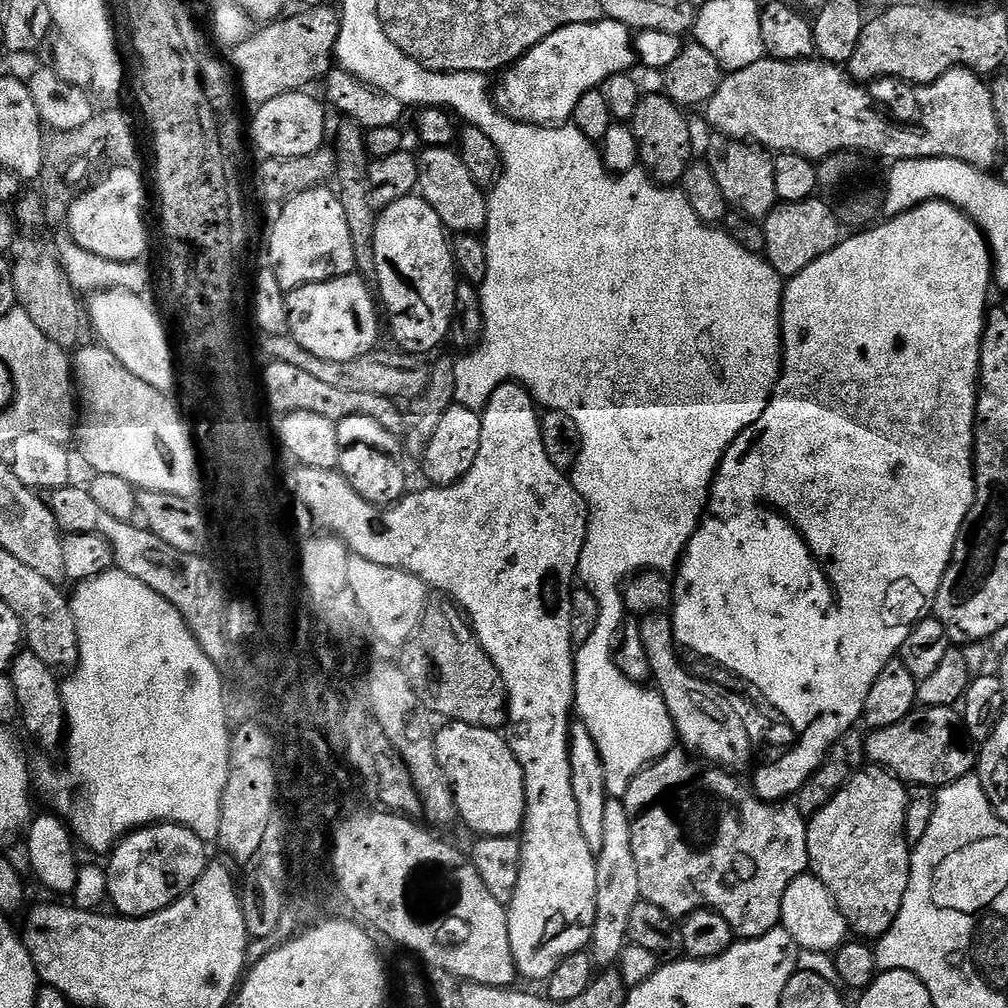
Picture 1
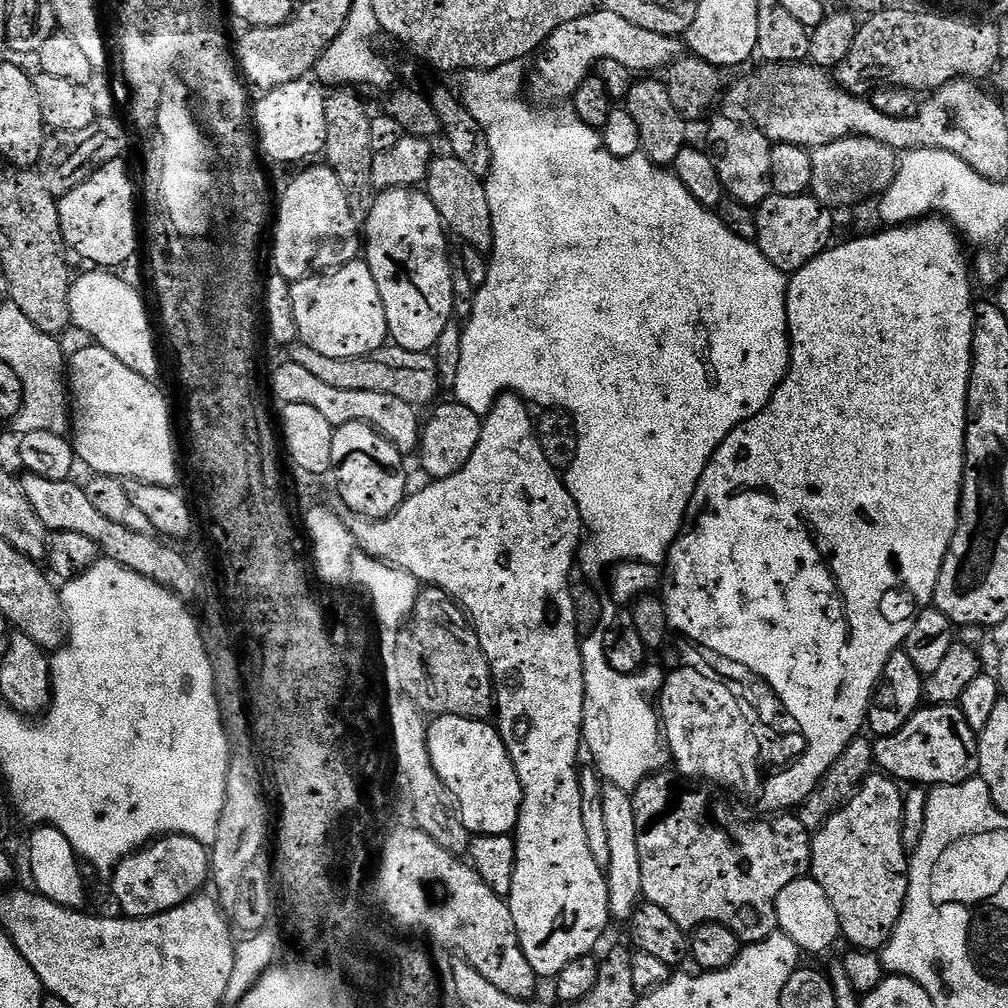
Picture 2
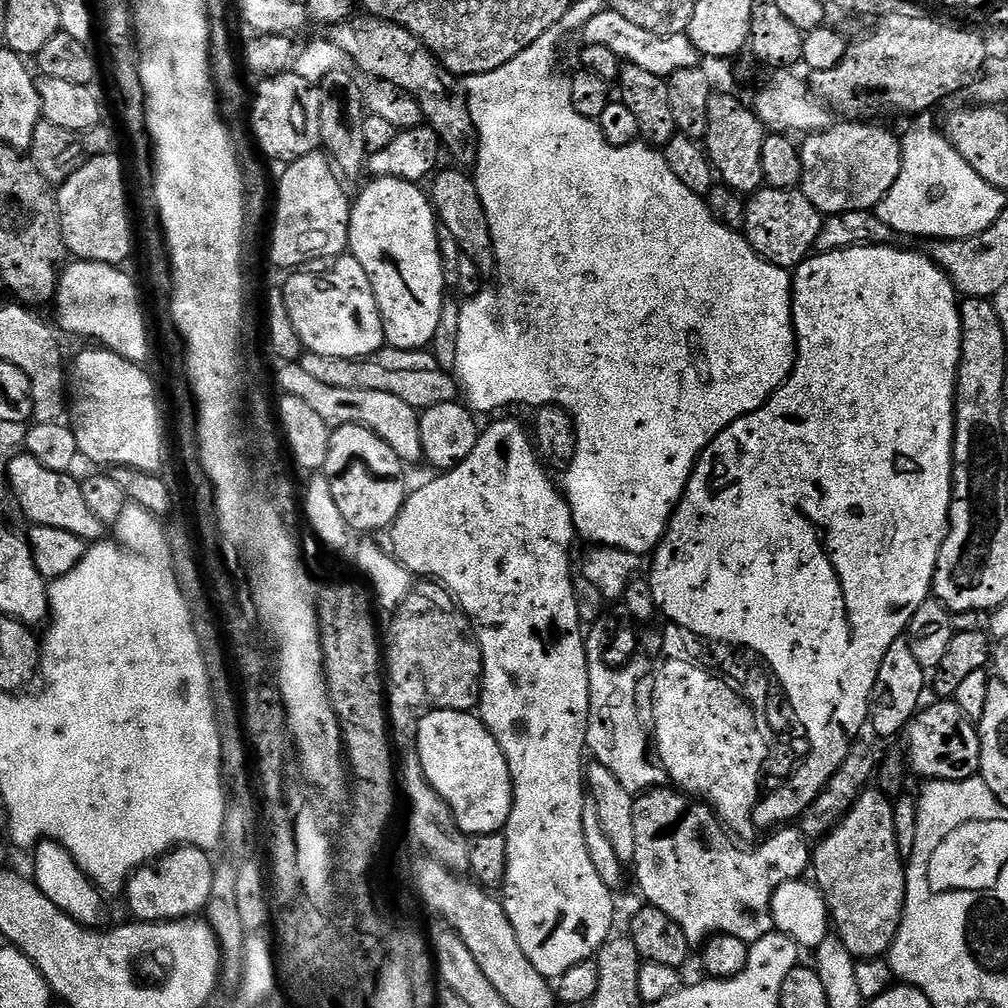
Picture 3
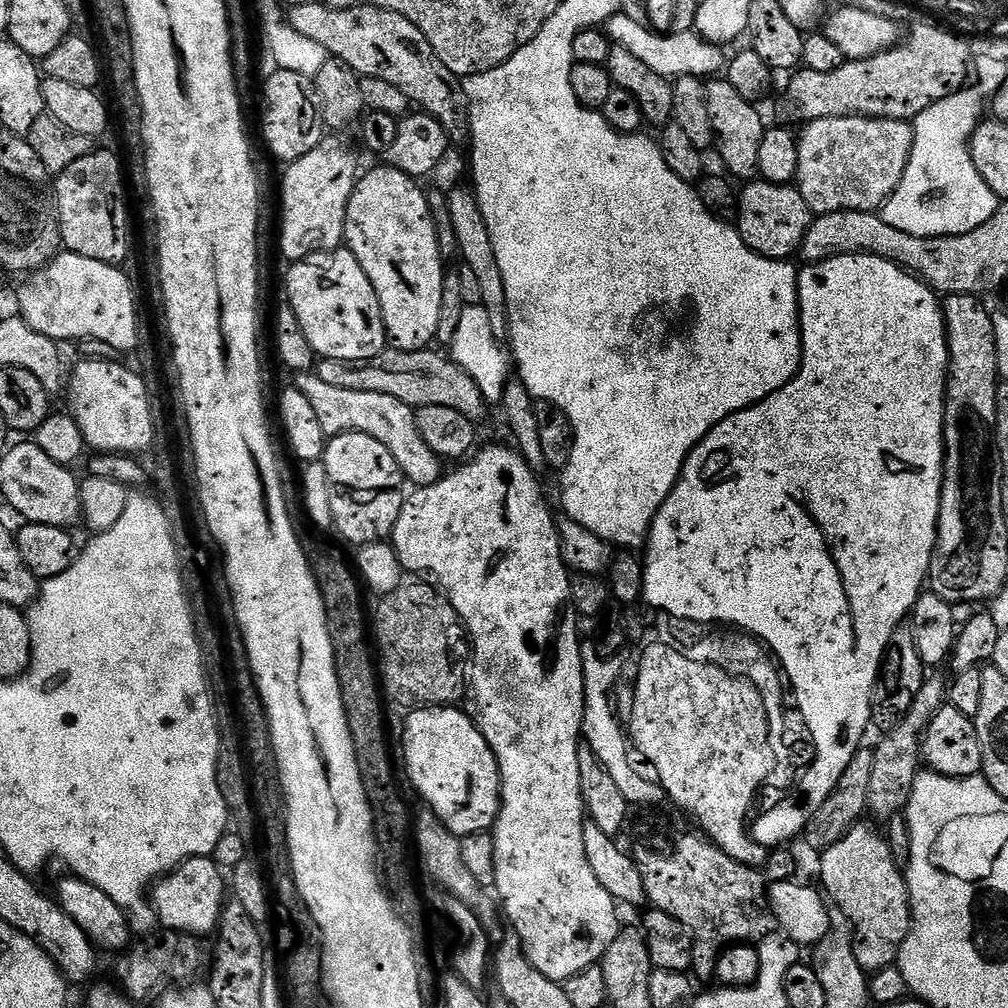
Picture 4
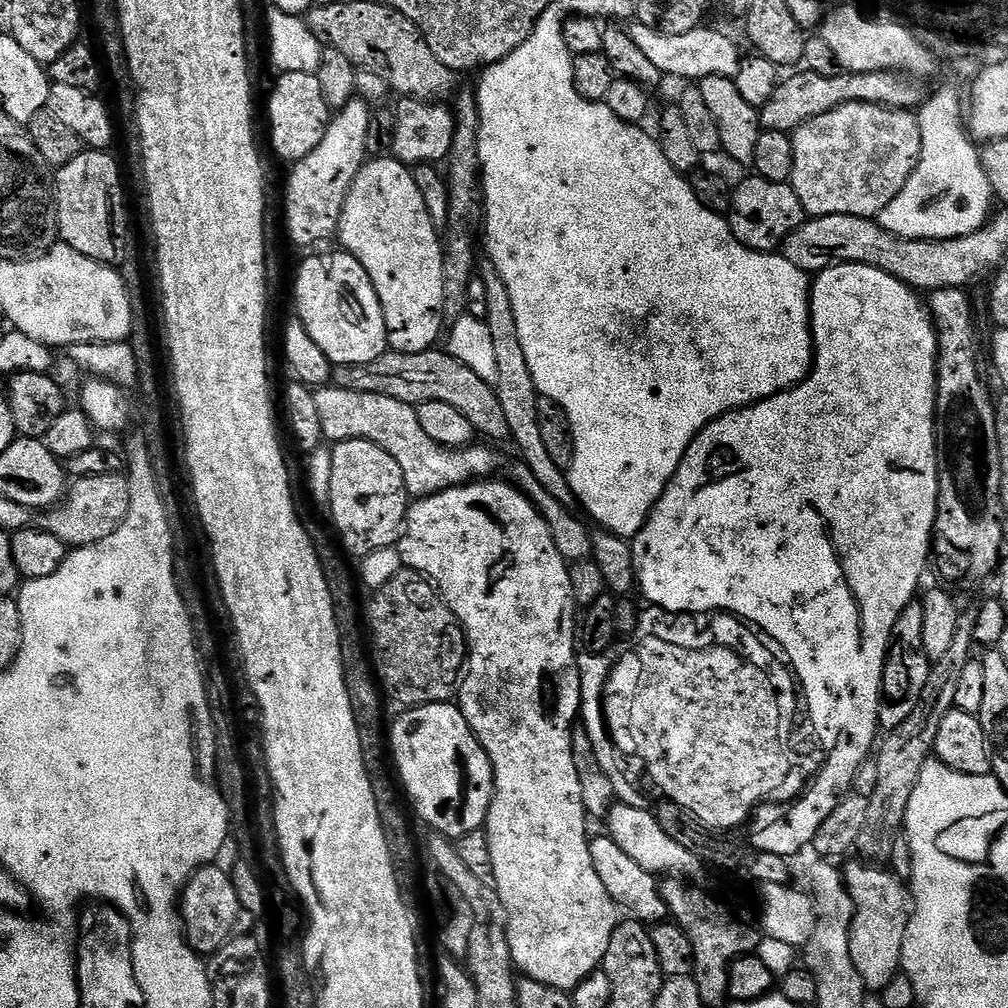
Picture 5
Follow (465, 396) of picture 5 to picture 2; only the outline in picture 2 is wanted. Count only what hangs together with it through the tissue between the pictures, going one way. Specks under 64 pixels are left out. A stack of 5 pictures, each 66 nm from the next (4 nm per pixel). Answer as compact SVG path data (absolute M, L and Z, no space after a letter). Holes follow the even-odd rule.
M299 342L291 345L290 352L291 363L302 366L320 381L338 390L374 390L378 394L394 394L394 398L402 398L402 402L417 406L428 403L431 405L437 399L435 396L442 391L436 357L427 352L411 352L395 346L385 346L368 356L330 358L327 354L318 354L318 350L310 350L310 346Z

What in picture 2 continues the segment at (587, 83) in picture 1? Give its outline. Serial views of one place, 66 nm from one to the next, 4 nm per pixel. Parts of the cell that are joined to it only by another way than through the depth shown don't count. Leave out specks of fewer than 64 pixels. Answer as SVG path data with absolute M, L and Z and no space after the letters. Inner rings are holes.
M594 10L566 26L558 26L554 34L539 49L535 57L536 69L530 72L530 92L540 102L571 101L574 90L582 86L587 76L593 75L601 60L622 62L634 74L648 74L651 68L667 69L668 65L685 55L686 48L675 36L654 34L634 26L627 16L619 16L607 10Z

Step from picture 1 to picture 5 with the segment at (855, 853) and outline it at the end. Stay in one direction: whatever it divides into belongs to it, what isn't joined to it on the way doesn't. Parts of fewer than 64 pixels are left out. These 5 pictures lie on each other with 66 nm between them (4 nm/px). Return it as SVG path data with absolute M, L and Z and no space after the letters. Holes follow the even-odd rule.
M857 862L842 868L844 885L852 899L852 925L850 926L850 958L854 958L854 967L862 978L869 993L883 993L886 986L902 972L902 946L908 929L910 915L910 892L905 881L893 876L887 867L872 863Z

